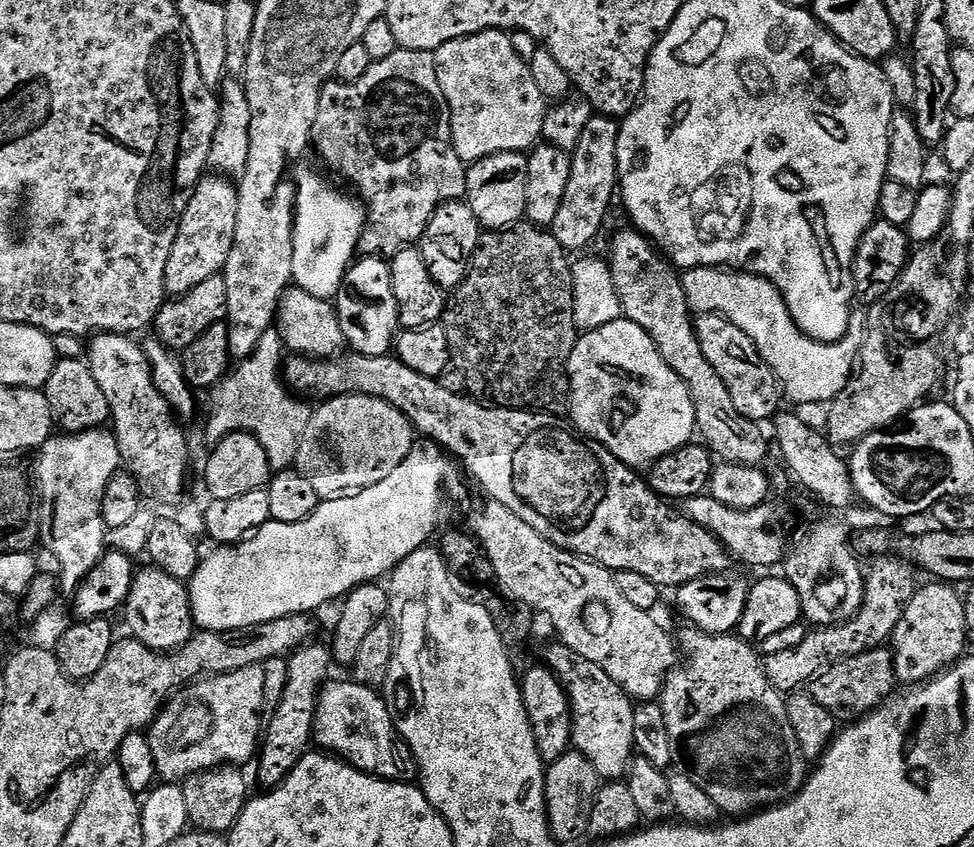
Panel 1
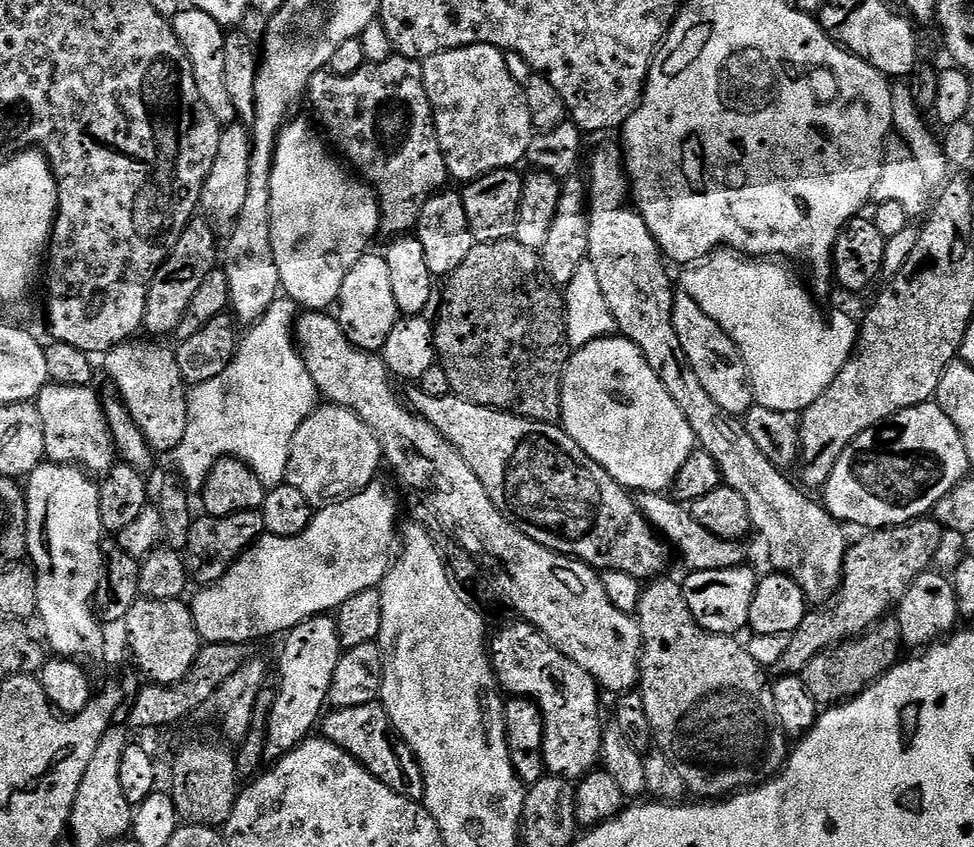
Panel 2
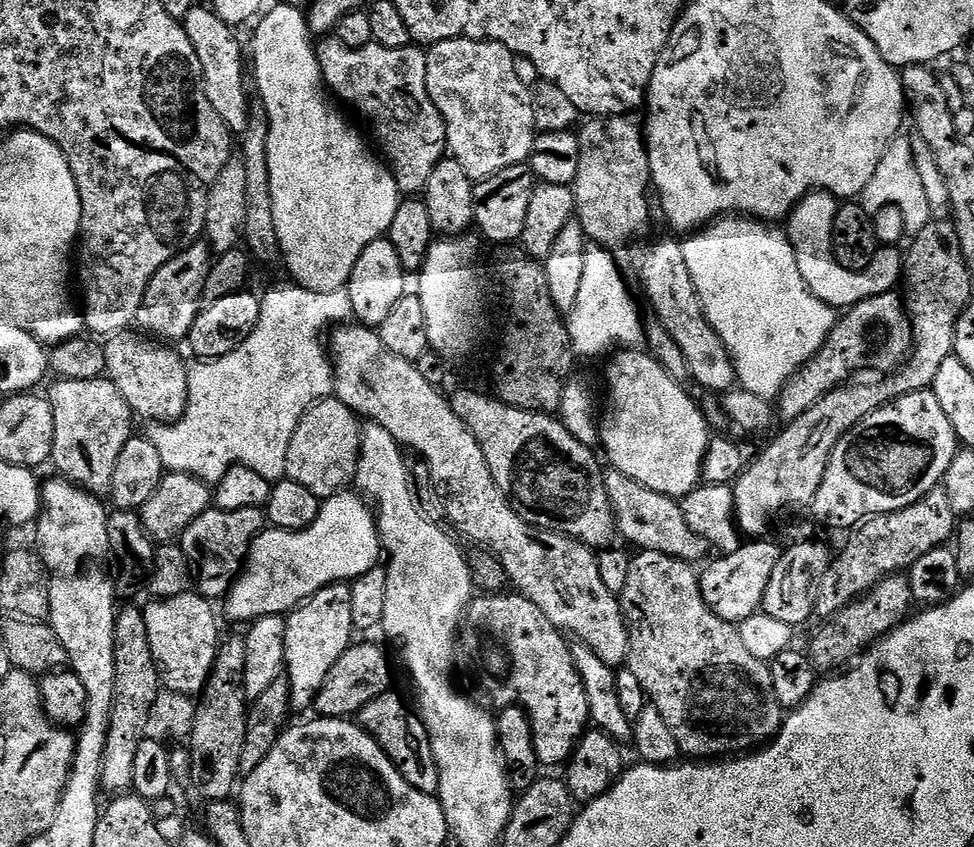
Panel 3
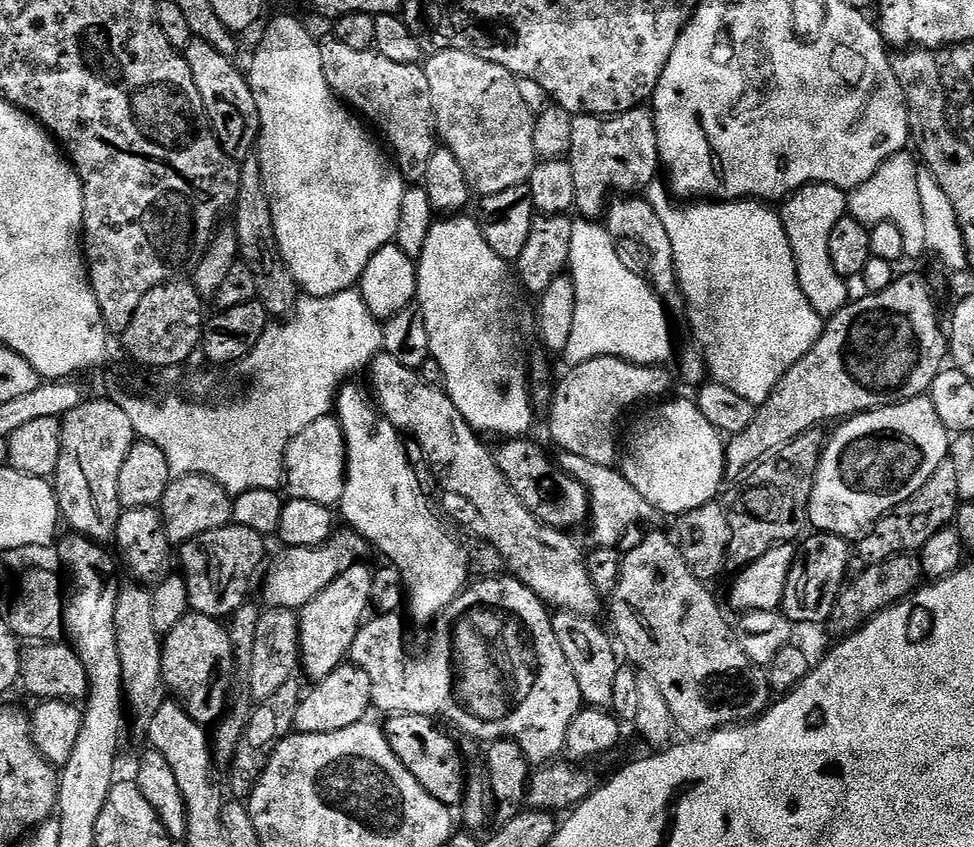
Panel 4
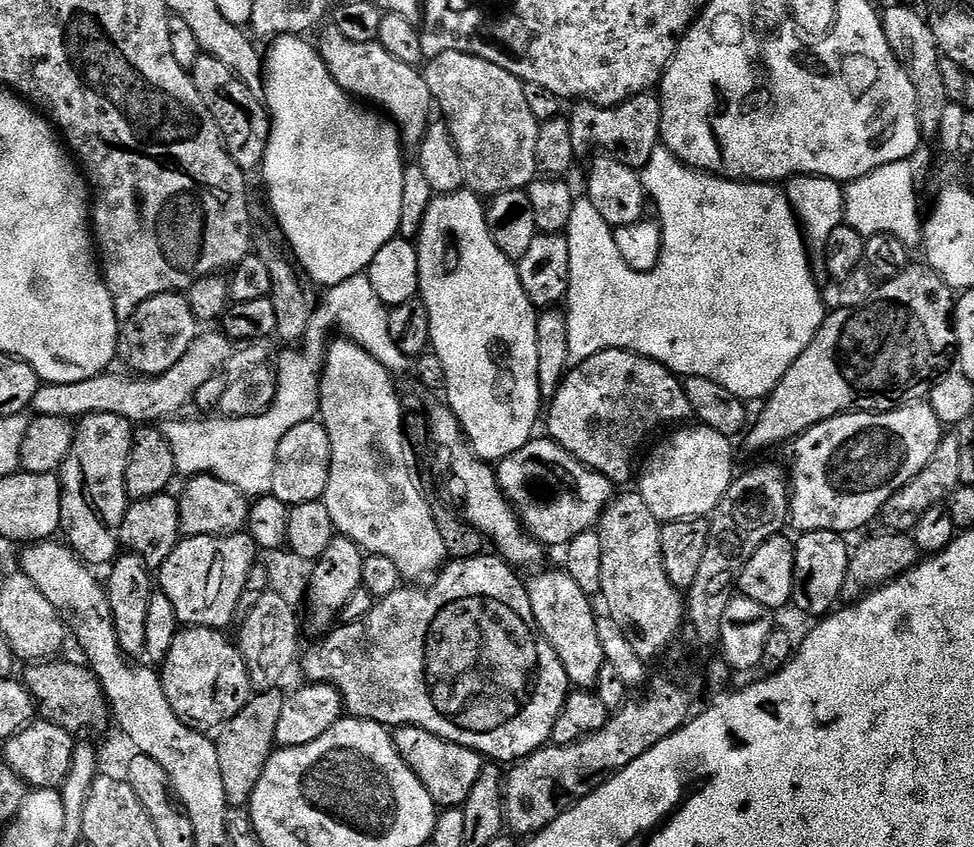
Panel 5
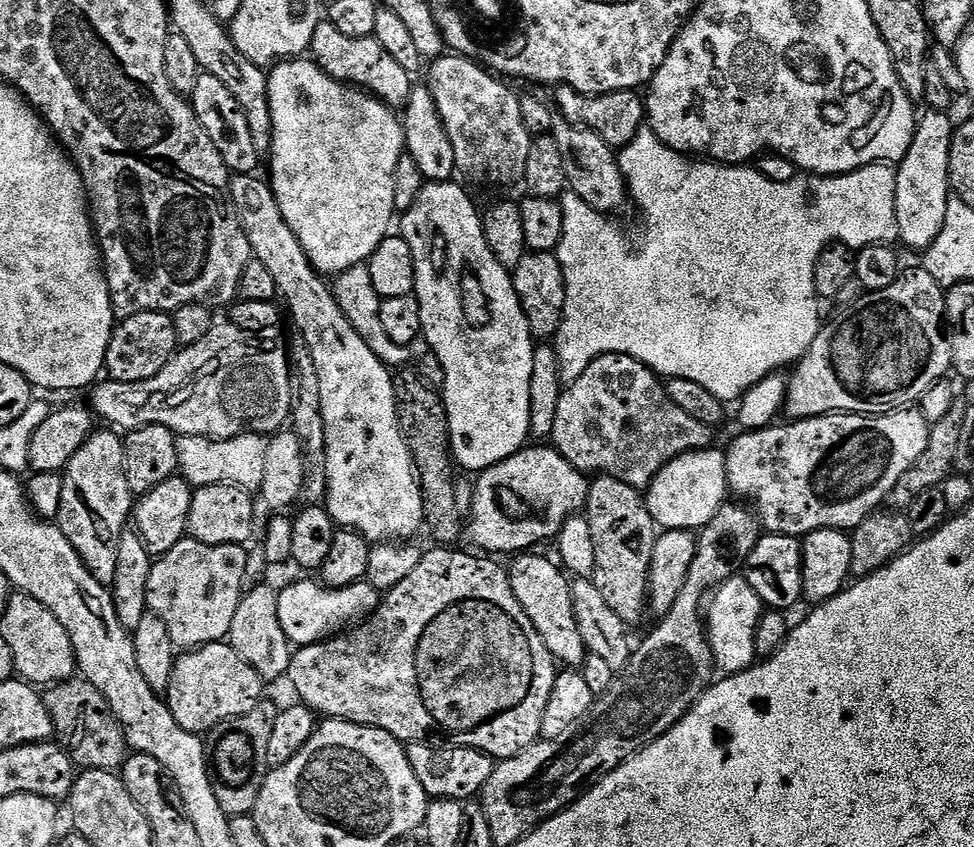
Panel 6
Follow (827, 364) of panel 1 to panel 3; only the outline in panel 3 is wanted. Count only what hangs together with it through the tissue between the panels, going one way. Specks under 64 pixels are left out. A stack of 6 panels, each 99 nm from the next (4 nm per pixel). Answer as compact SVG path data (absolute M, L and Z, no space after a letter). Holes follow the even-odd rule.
M724 218L719 222L713 223L711 226L705 227L703 230L697 231L695 234L687 237L688 241L683 241L684 257L686 258L686 270L690 274L690 278L696 287L696 299L699 300L701 309L704 313L704 319L716 333L724 349L728 351L732 358L732 365L736 367L736 379L739 387L745 392L757 395L758 398L772 402L779 397L780 393L788 385L789 380L804 367L809 364L818 354L818 350L822 350L822 346L828 340L828 335L832 333L832 327L838 319L837 313L815 295L809 288L802 286L800 274L796 270L796 255L792 249L792 244L788 241L787 235L783 231L780 232L776 226L769 226L764 222L757 222L752 218Z

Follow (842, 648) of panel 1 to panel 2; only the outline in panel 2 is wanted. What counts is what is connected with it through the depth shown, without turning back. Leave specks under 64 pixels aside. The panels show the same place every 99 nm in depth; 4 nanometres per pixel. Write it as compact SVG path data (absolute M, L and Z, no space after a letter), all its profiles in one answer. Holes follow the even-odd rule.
M917 518L905 520L903 524L876 526L857 544L855 541L844 559L844 580L839 590L825 603L829 603L825 608L813 607L804 615L795 632L791 633L779 667L788 674L807 669L814 657L825 650L842 640L855 638L880 623L897 607L914 580L933 567L932 559L944 536L945 529L935 518Z

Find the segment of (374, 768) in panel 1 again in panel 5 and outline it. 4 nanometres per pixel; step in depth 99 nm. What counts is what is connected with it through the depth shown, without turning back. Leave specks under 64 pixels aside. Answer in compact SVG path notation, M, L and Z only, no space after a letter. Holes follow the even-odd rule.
M405 726L395 729L392 741L396 744L398 754L422 782L422 786L426 786L436 805L444 810L456 810L467 802L470 790L474 790L474 782L478 782L478 774L484 769L485 757L473 748L438 738L424 728Z

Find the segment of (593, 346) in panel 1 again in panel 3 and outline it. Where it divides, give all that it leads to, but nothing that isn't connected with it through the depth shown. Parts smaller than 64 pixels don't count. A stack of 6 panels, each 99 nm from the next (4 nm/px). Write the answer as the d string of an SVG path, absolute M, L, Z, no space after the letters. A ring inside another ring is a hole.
M647 351L639 352L613 355L613 360L604 372L604 384L608 387L608 405L605 408L603 405L602 419L598 424L599 443L604 444L604 452L615 471L638 482L643 488L649 488L651 492L683 498L701 483L700 467L704 465L704 455L708 449L710 425L698 404L680 389L683 387L673 380L655 356Z

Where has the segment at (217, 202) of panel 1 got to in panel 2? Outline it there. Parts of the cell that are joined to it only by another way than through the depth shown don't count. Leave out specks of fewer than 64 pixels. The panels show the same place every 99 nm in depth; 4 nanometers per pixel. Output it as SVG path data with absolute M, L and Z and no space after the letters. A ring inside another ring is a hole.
M193 219L182 234L182 238L172 247L167 260L152 277L152 286L148 290L148 306L144 315L144 328L152 331L149 333L175 333L176 327L190 310L190 304L194 302L194 294L198 294L202 282L206 282L211 272L217 271L216 232L206 221L200 219Z

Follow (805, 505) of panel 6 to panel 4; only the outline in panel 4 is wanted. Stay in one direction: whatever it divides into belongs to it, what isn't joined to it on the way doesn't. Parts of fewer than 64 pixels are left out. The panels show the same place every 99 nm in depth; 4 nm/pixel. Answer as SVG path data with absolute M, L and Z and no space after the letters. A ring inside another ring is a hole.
M927 395L915 396L912 400L904 400L900 404L891 404L885 408L874 408L870 412L857 412L855 416L849 416L843 422L835 425L836 433L823 445L818 457L818 463L812 476L812 493L808 496L808 507L806 509L807 523L813 524L816 532L831 532L834 536L852 538L855 532L863 533L869 526L876 524L881 517L892 512L900 503L906 502L914 493L926 484L926 478L934 474L934 470L943 460L949 459L950 433L943 422L938 418L931 399Z

